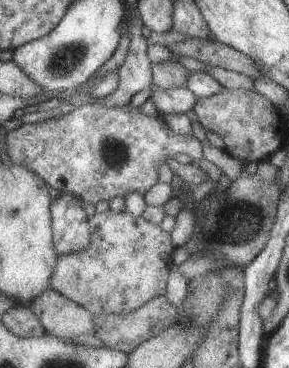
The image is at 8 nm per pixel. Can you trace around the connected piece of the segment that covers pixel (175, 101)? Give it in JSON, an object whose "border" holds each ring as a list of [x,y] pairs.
{"border":[[[153,83],[150,99],[153,101],[157,111],[161,114],[183,113],[194,109],[199,99],[187,87],[175,88],[173,90],[159,87]]]}

